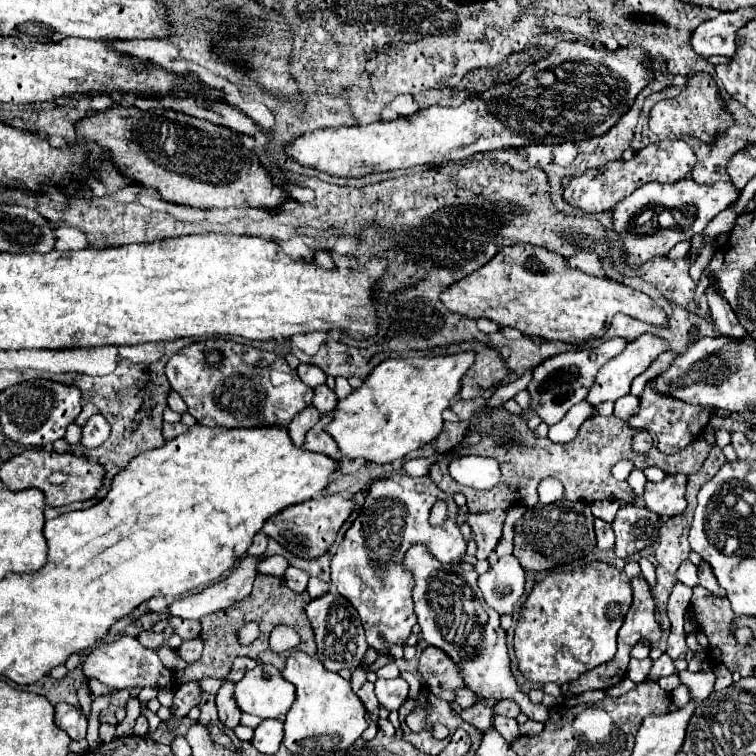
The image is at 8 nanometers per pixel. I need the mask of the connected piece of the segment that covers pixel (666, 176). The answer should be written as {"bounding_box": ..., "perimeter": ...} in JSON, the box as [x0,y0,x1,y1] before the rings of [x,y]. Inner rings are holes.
{"bounding_box":[563,140,695,214],"perimeter":[[[661,140],[659,144],[645,146],[629,162],[615,160],[615,162],[609,162],[601,170],[589,170],[583,176],[569,178],[569,182],[565,186],[565,192],[563,192],[563,198],[575,208],[581,208],[583,212],[595,214],[595,212],[611,210],[619,200],[623,200],[627,194],[631,194],[633,190],[637,190],[639,186],[643,186],[647,182],[655,182],[655,180],[657,182],[677,182],[677,180],[683,180],[691,172],[693,166],[695,166],[695,154],[687,146],[687,142],[683,142],[683,140]]]}

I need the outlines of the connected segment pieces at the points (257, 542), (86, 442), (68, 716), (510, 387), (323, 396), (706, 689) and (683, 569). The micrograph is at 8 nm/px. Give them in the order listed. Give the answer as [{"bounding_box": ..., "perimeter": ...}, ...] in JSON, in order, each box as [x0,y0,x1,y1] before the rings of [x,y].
[{"bounding_box":[247,532,267,556],"perimeter":[[[259,532],[253,538],[253,544],[247,548],[247,556],[261,556],[265,552],[265,548],[267,548],[267,536]]]},{"bounding_box":[81,414,111,448],"perimeter":[[[95,414],[83,426],[81,446],[85,446],[85,448],[97,448],[97,446],[101,446],[109,438],[109,432],[111,432],[109,422],[101,414]]]},{"bounding_box":[55,704,87,740],"perimeter":[[[69,704],[55,706],[55,724],[69,734],[71,740],[83,740],[87,732],[87,718],[81,714],[79,708]]]},{"bounding_box":[485,368,533,406],"perimeter":[[[531,368],[531,370],[527,370],[519,380],[511,382],[511,384],[503,384],[503,386],[499,386],[499,388],[495,390],[495,394],[487,400],[487,404],[485,404],[485,406],[503,406],[503,404],[505,404],[507,400],[511,400],[517,392],[525,390],[525,386],[529,384],[531,374],[533,374],[533,368]]]},{"bounding_box":[311,384,337,414],"perimeter":[[[325,384],[315,388],[315,396],[313,396],[311,406],[315,406],[321,414],[327,414],[327,412],[331,412],[335,408],[335,404],[337,404],[337,398],[335,398],[333,390],[329,390]]]},{"bounding_box":[677,670,715,700],"perimeter":[[[683,670],[677,676],[679,676],[679,682],[683,686],[687,686],[693,700],[703,700],[713,692],[715,674],[711,670],[703,670],[703,672],[697,672],[697,674],[693,674],[689,670]]]},{"bounding_box":[677,560,697,586],"perimeter":[[[687,560],[687,562],[683,562],[681,566],[679,566],[679,570],[677,570],[677,580],[681,582],[681,584],[687,584],[687,586],[695,586],[697,584],[697,566],[691,562],[691,560]]]}]

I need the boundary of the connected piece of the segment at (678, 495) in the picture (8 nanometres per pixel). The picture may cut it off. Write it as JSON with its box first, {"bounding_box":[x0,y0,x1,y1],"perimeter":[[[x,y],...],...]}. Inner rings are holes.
{"bounding_box":[645,474,687,516],"perimeter":[[[683,474],[665,476],[663,482],[647,482],[645,486],[645,508],[659,516],[679,516],[687,508],[685,500],[687,478]]]}

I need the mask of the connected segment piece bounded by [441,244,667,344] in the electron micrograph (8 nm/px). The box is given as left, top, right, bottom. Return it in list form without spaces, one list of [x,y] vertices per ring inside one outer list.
[[[531,244],[505,248],[469,278],[449,286],[449,290],[441,294],[441,300],[449,310],[467,318],[487,318],[499,326],[517,328],[531,338],[559,340],[567,344],[603,338],[617,312],[657,326],[667,324],[663,308],[647,294],[607,278],[583,274],[581,270],[571,268],[561,254]]]

